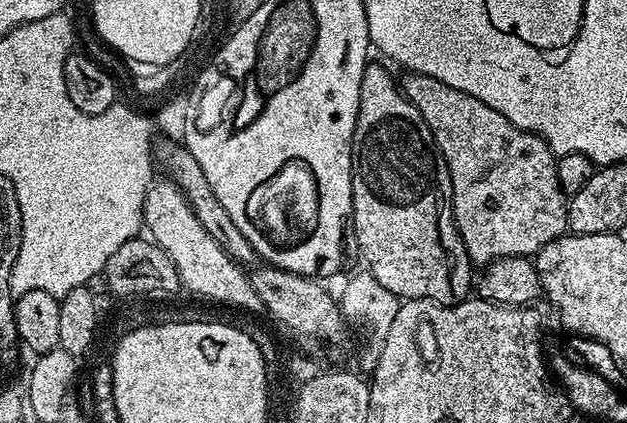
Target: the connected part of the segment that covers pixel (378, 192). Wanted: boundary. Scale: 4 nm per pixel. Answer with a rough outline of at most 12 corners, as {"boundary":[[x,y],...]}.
{"boundary":[[370,62],[351,235],[398,299],[463,303],[447,161]]}

